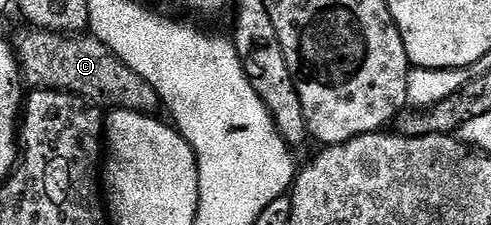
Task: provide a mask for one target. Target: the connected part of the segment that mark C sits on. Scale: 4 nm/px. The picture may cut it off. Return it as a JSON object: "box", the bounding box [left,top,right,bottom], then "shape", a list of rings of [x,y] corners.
{"box":[16,30,159,113],"shape":[[[27,30],[27,35],[16,43],[16,56],[23,80],[31,88],[48,91],[66,91],[99,109],[121,109],[154,113],[159,110],[158,91],[140,77],[108,45],[89,33],[61,35],[55,31]]]}

